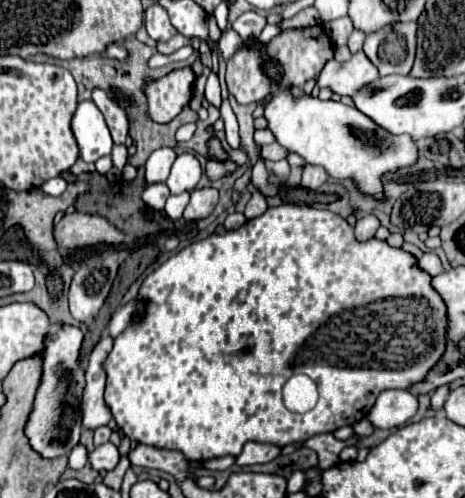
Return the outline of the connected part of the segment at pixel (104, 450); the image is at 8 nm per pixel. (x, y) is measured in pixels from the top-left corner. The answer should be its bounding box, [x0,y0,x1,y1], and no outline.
[87,442,119,470]

